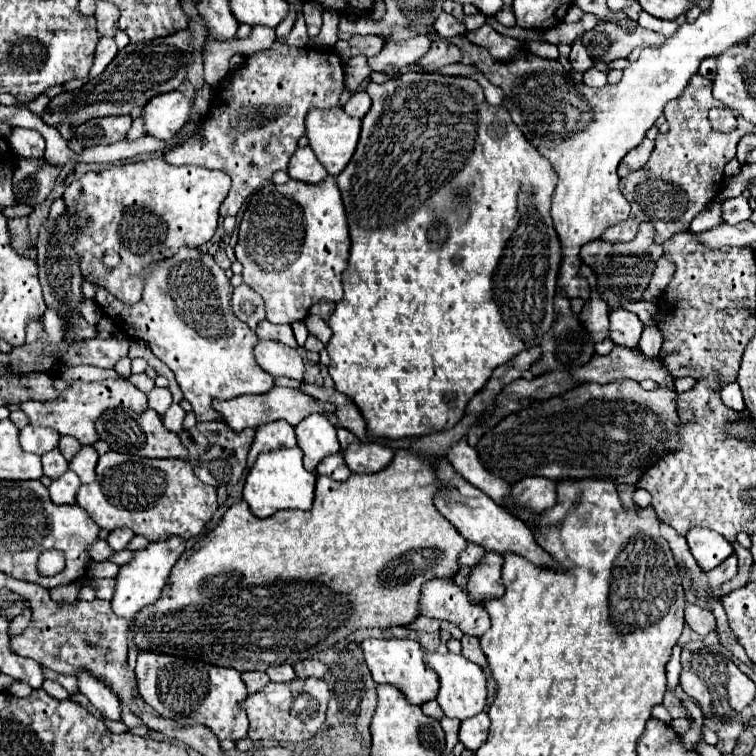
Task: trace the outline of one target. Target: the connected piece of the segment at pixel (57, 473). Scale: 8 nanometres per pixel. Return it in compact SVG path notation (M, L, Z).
M52 450L50 454L44 454L42 456L42 466L44 466L44 476L48 476L50 480L60 478L68 470L68 462L60 454L60 450Z

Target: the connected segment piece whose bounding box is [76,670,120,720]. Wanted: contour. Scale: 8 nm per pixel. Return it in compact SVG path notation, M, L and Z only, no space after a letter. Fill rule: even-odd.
M78 670L78 688L80 692L110 720L120 720L120 706L118 706L118 698L112 692L112 688L108 684L104 684L102 680L94 678L94 674L88 674L86 670Z

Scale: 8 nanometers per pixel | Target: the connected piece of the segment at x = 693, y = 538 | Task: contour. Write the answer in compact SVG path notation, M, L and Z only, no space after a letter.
M706 528L688 530L686 540L688 540L688 548L690 548L692 556L696 558L698 566L704 572L716 568L722 560L726 560L730 556L730 552L734 552L732 544L726 538L718 536L712 530L706 530Z

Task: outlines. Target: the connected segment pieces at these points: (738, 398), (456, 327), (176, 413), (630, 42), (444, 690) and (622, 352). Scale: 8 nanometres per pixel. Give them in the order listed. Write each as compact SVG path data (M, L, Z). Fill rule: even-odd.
M736 382L724 386L722 392L720 392L720 398L722 398L722 402L724 402L728 408L732 408L732 410L736 410L736 412L742 412L742 410L744 410L744 398L742 398L740 386L738 386Z
M408 72L384 84L370 82L366 92L372 98L372 108L362 118L356 152L348 166L334 178L342 194L352 246L348 268L342 276L344 298L336 304L336 310L328 320L332 330L332 338L326 344L330 354L328 370L336 382L336 390L352 398L360 408L370 436L420 438L452 428L464 416L466 404L472 396L490 380L492 370L522 350L538 346L542 336L550 330L554 322L554 294L560 268L560 242L550 218L550 198L556 186L556 174L538 150L526 142L524 134L514 126L510 114L502 106L486 102L482 86L472 78L444 76L438 72Z
M172 404L170 406L170 410L162 416L162 422L164 422L164 426L168 428L168 430L172 430L172 432L180 432L182 430L182 422L184 422L184 410L178 406L178 404Z
M602 22L594 30L584 32L584 46L594 62L612 62L616 58L626 58L638 46L656 46L664 42L662 34L636 28L636 32L624 32L612 22Z
M426 652L426 664L432 670L436 670L436 674L440 676L440 692L438 692L436 700L440 704L444 716L466 720L484 710L488 690L486 690L486 676L478 664L466 660L462 654L452 654L452 652L446 652L446 654Z
M614 346L610 354L600 356L594 354L590 362L584 366L578 366L576 370L570 370L572 378L578 382L614 382L614 380L624 380L632 378L636 382L642 382L646 378L654 380L660 386L670 386L674 390L674 378L666 374L666 366L660 362L660 358L646 358L642 352L636 348L624 348L624 346Z

